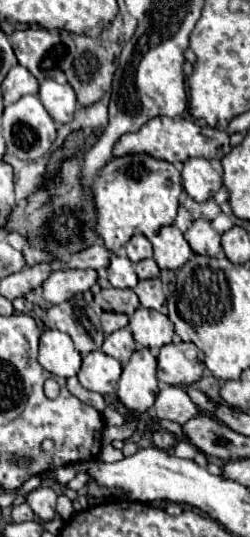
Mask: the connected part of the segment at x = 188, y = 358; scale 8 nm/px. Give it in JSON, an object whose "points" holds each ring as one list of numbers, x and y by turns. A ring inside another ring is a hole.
{"points":[[169,343,159,351,157,379,167,385,185,387,203,377,203,359,193,343]]}

